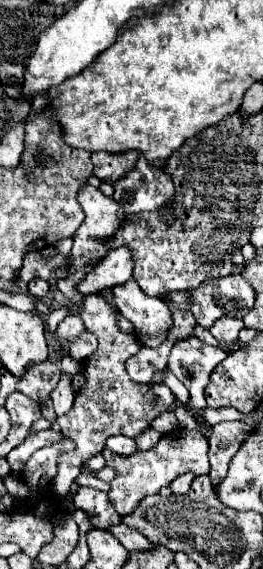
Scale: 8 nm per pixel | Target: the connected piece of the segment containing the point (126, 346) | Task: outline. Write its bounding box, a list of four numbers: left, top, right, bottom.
[52,294,174,496]

